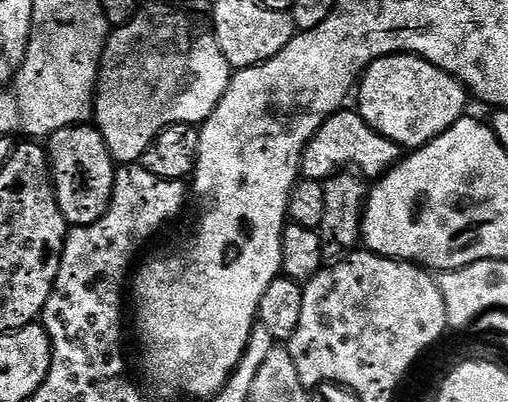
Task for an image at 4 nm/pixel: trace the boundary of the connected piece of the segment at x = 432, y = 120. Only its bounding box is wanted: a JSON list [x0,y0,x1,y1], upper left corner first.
[355,53,467,151]

